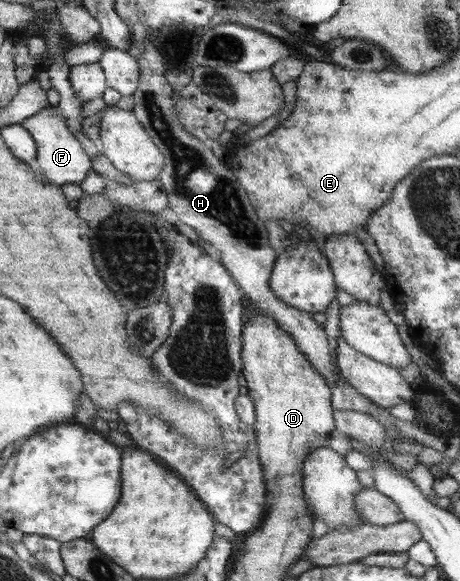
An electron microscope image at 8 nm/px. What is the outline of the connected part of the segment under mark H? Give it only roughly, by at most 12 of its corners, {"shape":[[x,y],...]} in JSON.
{"shape":[[146,35],[133,111],[170,209],[331,388],[324,324],[270,288],[277,251],[234,170],[174,111]]}

